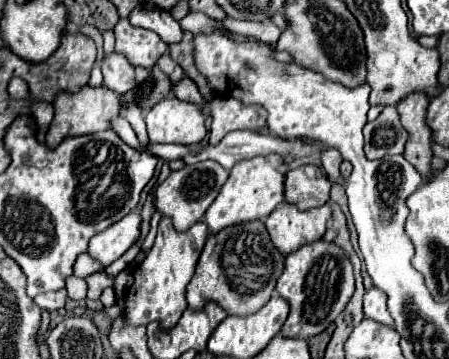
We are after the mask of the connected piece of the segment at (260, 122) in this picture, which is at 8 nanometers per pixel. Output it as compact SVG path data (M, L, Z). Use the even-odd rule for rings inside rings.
M231 96L215 98L211 102L211 112L213 112L213 124L209 132L211 144L217 144L231 130L259 132L265 128L265 120L267 120L265 108L259 108L257 104L247 106Z

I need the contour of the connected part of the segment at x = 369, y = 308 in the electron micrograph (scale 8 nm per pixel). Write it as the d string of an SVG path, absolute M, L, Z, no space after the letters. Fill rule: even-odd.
M371 288L365 292L363 310L365 310L365 318L377 320L379 324L385 324L385 326L393 324L389 312L387 312L387 296L379 288Z

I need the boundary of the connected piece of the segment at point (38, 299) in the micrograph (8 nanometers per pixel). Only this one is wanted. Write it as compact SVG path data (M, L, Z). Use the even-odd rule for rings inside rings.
M59 290L59 292L45 292L45 294L39 294L33 298L35 304L41 308L41 310L61 310L65 306L65 300L67 300L67 292L65 290Z

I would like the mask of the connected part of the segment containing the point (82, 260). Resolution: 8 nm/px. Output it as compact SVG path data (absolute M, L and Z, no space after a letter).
M81 254L81 256L77 258L73 270L75 270L75 274L77 274L79 278L87 278L87 276L91 276L91 274L95 274L95 272L101 272L103 266L101 266L99 262L95 262L89 254Z

